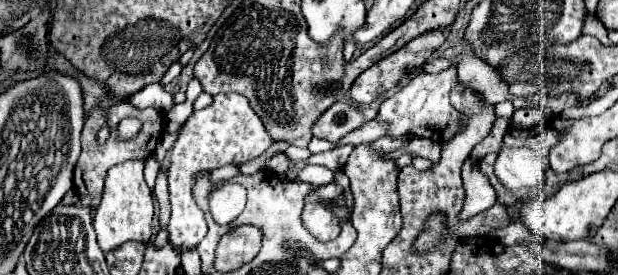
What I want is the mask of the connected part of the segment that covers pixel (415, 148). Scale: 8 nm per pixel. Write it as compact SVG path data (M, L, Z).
M413 138L405 148L402 148L394 153L385 154L387 157L398 158L404 154L416 154L420 157L430 160L433 164L436 163L441 156L440 144L427 138Z

